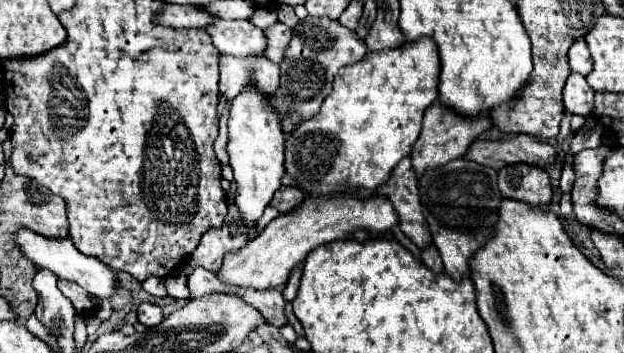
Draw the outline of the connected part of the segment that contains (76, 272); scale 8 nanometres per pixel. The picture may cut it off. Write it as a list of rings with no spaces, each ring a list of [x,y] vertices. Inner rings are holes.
[[[18,230],[18,248],[22,250],[22,254],[32,256],[32,238],[34,238],[34,258],[30,258],[34,264],[48,268],[50,272],[54,272],[60,280],[68,280],[68,282],[76,282],[78,286],[82,286],[88,294],[98,296],[98,298],[112,298],[116,294],[118,288],[118,278],[112,272],[110,266],[106,266],[104,262],[100,262],[98,258],[90,258],[84,256],[82,252],[78,252],[78,248],[72,244],[70,238],[62,238],[62,240],[50,240],[38,234],[32,234],[30,230]]]

